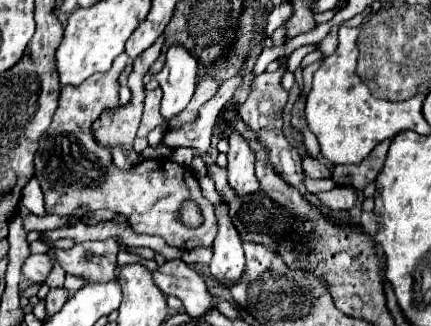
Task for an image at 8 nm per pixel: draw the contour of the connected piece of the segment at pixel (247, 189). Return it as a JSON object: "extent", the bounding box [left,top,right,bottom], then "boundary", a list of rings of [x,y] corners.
{"extent":[228,134,258,196],"boundary":[[[232,134],[228,150],[228,184],[240,196],[252,196],[258,192],[258,180],[254,174],[254,152],[248,148],[240,134]]]}

